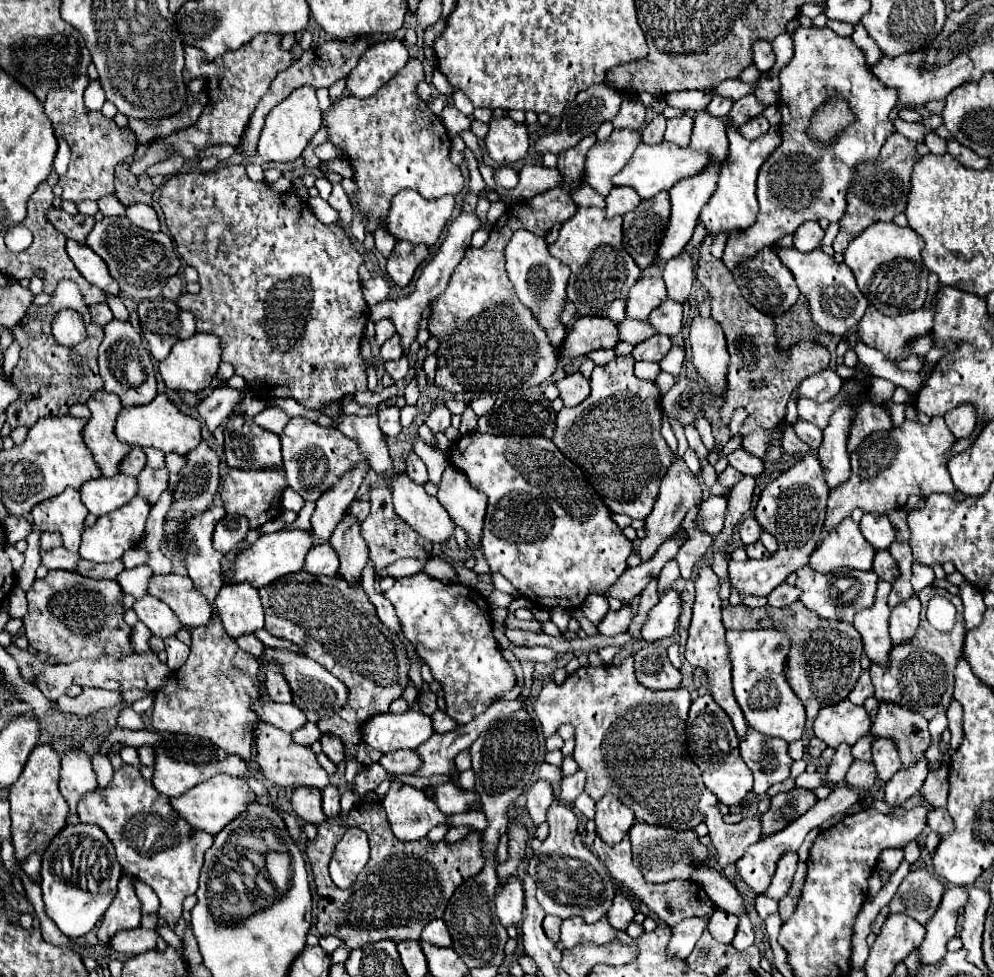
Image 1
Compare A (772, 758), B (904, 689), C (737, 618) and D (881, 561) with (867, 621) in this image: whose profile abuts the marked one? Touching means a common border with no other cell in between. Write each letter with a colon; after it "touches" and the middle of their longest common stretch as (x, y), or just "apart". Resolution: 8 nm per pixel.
A: apart
B: touches (888, 657)
C: touches (859, 636)
D: touches (885, 580)

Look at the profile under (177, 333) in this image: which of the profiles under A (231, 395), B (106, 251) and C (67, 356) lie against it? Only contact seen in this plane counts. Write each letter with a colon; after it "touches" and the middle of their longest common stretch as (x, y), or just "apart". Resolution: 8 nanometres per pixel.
A: apart
B: touches (150, 299)
C: apart

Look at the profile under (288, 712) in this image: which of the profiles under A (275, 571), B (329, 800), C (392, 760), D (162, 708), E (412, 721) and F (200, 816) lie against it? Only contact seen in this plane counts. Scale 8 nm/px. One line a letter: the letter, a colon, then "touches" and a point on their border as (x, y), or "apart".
A: apart
B: apart
C: apart
D: touches (252, 704)
E: apart
F: apart

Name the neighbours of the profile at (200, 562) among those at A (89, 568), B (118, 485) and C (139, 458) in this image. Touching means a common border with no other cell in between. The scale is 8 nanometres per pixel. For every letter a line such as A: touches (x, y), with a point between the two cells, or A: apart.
A: apart
B: apart
C: apart

